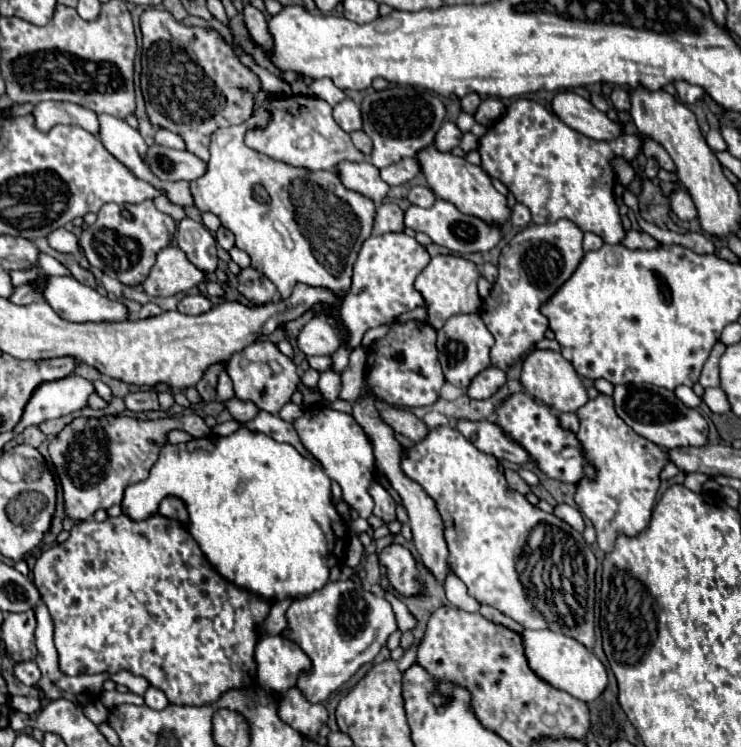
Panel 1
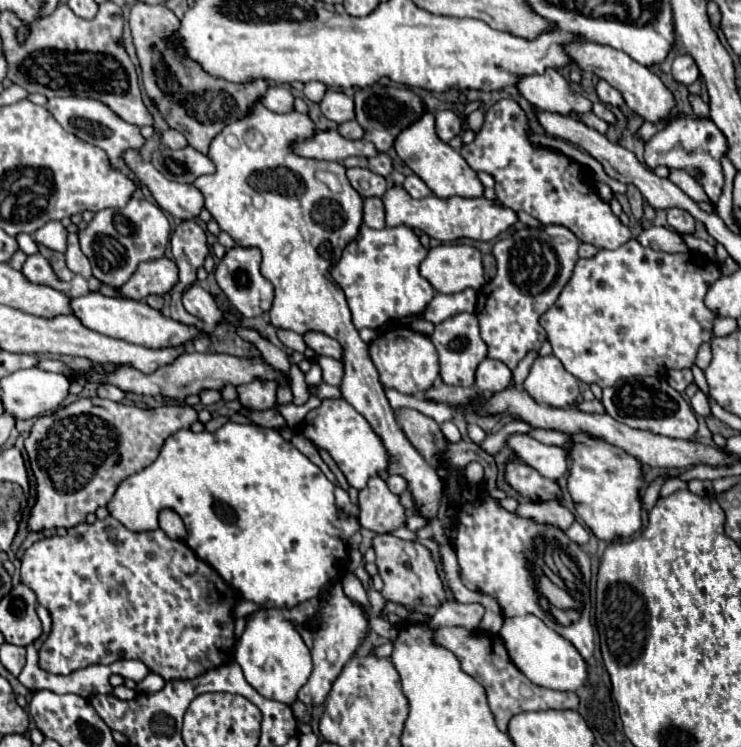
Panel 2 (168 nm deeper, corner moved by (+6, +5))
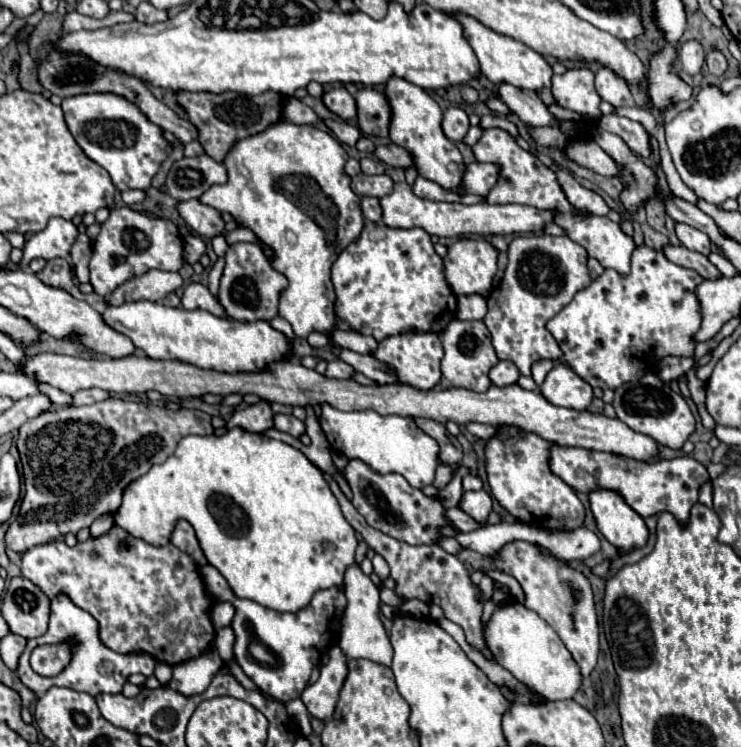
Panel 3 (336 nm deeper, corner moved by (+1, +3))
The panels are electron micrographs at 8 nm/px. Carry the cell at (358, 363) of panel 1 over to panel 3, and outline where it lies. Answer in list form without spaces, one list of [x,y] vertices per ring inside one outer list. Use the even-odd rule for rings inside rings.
[[[190,284],[186,290],[184,290],[184,296],[182,296],[182,306],[186,310],[206,310],[218,318],[228,318],[226,316],[226,310],[222,308],[222,304],[218,302],[218,298],[214,298],[210,294],[210,290],[202,284]]]

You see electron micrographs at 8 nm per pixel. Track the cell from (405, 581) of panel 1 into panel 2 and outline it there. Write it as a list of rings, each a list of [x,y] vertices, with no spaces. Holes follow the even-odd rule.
[[[377,534],[373,538],[373,550],[377,554],[379,576],[383,580],[383,598],[387,602],[419,608],[419,606],[441,606],[445,600],[445,586],[433,562],[431,550],[419,542],[407,542],[393,534]]]

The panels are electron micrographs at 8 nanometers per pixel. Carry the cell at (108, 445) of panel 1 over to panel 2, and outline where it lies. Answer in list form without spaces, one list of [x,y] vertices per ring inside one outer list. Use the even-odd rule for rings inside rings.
[[[79,398],[55,414],[41,416],[39,436],[25,438],[25,450],[29,458],[29,468],[35,476],[37,500],[29,512],[27,530],[43,532],[51,528],[73,528],[85,522],[89,512],[95,512],[99,506],[107,506],[117,486],[139,472],[141,468],[155,462],[163,442],[181,428],[189,428],[197,422],[197,410],[191,406],[159,406],[159,408],[137,408],[121,402],[113,402],[113,410],[97,406],[91,398]]]

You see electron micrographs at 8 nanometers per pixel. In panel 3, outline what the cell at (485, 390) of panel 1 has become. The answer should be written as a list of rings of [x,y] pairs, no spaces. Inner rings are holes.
[[[500,360],[500,362],[490,370],[488,376],[490,376],[490,380],[492,380],[494,386],[504,388],[504,386],[512,386],[512,384],[516,384],[518,378],[520,378],[520,372],[518,372],[518,368],[516,368],[512,362],[508,362],[508,360]]]

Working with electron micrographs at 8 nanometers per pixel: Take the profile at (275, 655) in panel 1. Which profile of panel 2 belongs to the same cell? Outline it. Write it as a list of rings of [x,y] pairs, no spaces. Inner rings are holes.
[[[311,598],[293,610],[279,608],[261,608],[247,616],[245,632],[237,640],[233,656],[241,666],[245,680],[265,698],[273,698],[277,702],[293,704],[297,700],[299,688],[307,682],[311,674],[311,654],[305,646],[301,634],[295,630],[297,624],[311,624],[319,614],[319,598]]]

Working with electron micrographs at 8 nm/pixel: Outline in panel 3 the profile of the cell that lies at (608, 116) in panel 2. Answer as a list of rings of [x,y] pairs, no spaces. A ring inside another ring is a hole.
[[[610,114],[610,116],[602,116],[602,120],[598,122],[598,128],[620,136],[630,146],[630,150],[638,152],[640,156],[650,154],[650,136],[640,122]]]

